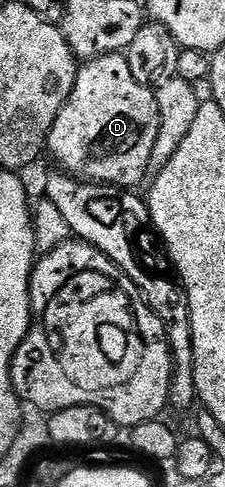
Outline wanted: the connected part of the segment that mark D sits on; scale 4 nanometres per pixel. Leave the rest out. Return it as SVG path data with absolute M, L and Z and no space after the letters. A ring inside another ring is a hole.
M124 54L104 55L98 59L88 60L84 65L77 68L77 80L71 89L71 97L67 97L67 101L63 105L63 109L55 117L55 125L51 129L47 140L48 154L53 154L53 159L58 163L60 170L66 175L73 176L74 179L80 179L90 185L104 185L107 187L124 187L126 189L136 188L136 183L140 181L144 175L150 174L149 162L151 161L151 153L155 153L155 141L159 137L159 101L157 100L157 92L152 86L140 84L131 73L131 66Z

